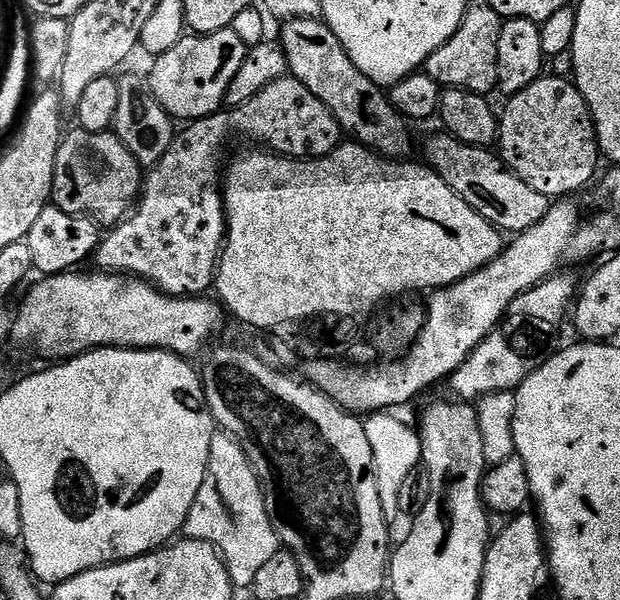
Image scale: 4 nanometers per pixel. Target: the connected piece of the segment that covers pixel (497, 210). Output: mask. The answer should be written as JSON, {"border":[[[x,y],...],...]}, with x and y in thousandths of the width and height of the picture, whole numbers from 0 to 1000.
{"border":[[[721,223],[708,225],[694,228],[684,240],[682,265],[689,278],[706,288],[713,303],[719,303],[752,343],[771,350],[784,370],[805,380],[808,388],[837,390],[868,377],[868,370],[881,363],[887,328],[868,323],[868,317],[855,317],[855,310],[829,292],[798,252],[766,247]]]}

